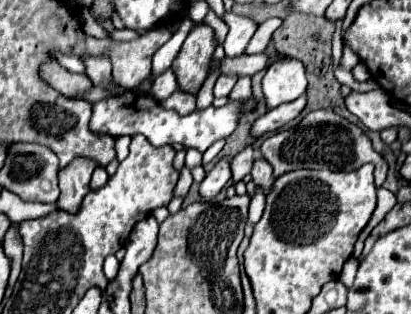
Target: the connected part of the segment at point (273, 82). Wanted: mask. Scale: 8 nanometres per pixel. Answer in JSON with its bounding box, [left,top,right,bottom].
[262,59,306,109]

